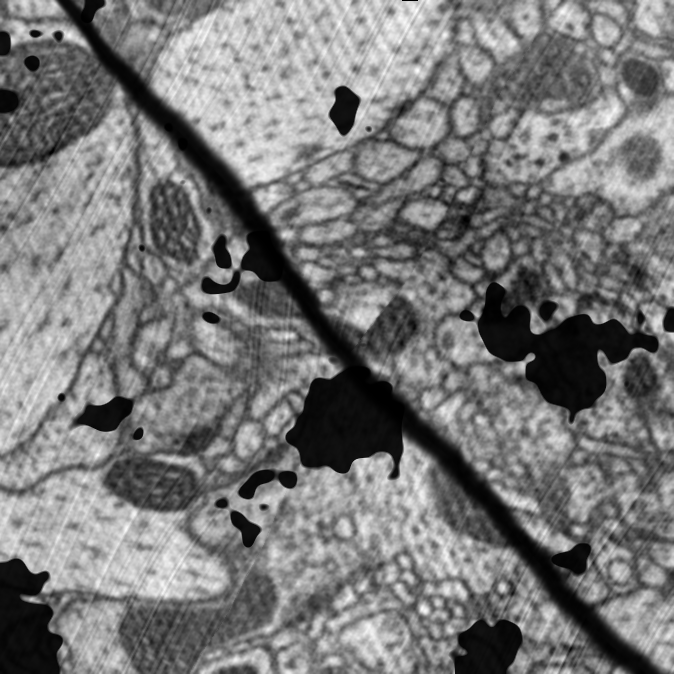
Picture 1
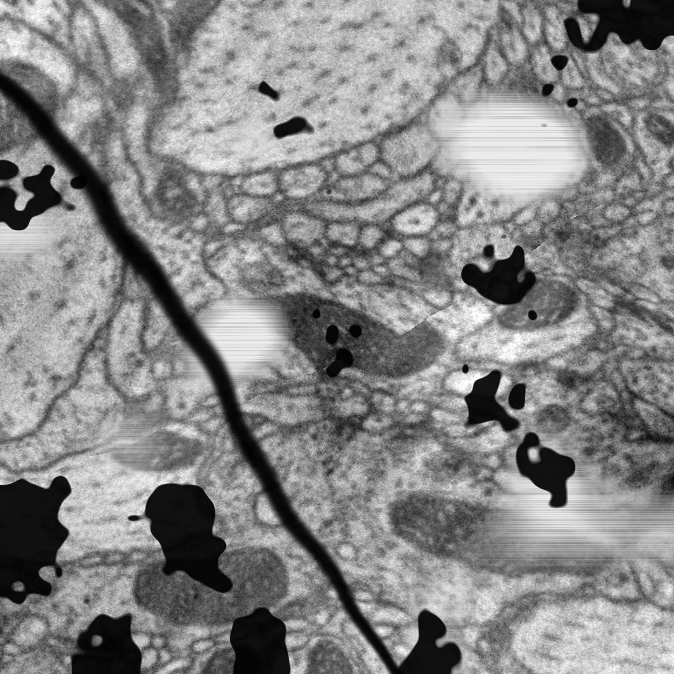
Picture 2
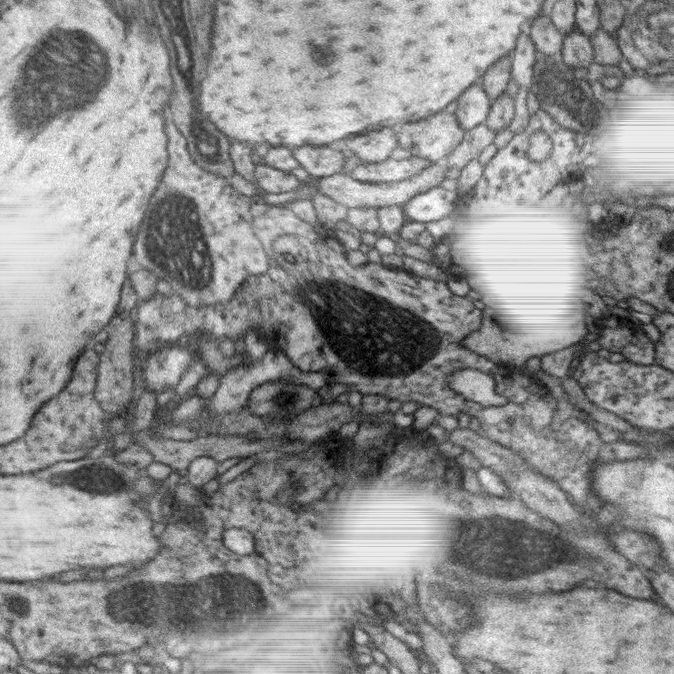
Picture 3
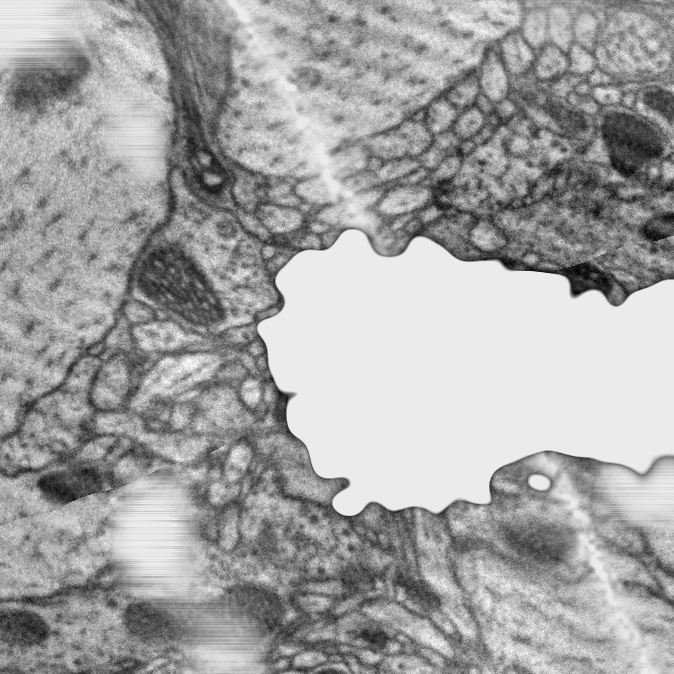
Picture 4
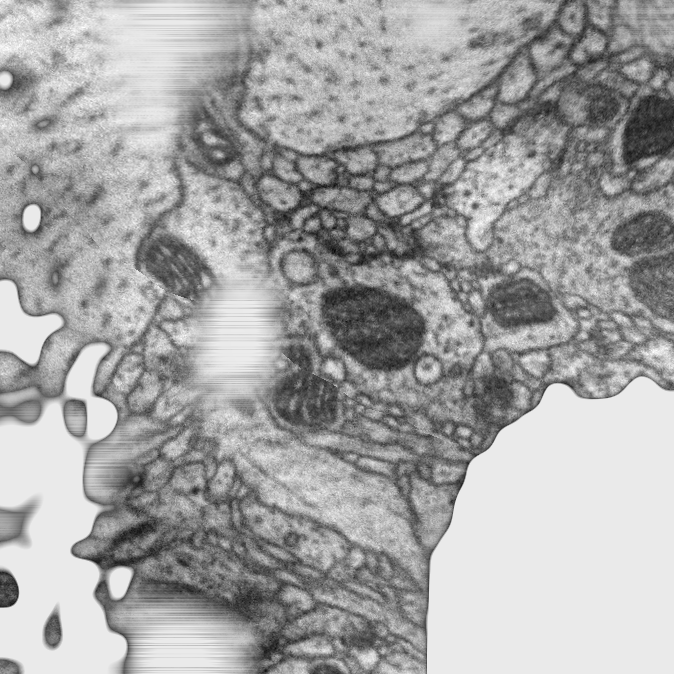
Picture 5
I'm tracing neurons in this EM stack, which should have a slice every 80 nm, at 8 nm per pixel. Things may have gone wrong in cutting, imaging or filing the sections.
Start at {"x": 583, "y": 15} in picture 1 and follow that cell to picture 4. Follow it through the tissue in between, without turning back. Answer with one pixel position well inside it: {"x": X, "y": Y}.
{"x": 552, "y": 63}

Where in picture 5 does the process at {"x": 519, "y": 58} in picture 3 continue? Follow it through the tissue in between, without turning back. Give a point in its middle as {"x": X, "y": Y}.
{"x": 516, "y": 84}

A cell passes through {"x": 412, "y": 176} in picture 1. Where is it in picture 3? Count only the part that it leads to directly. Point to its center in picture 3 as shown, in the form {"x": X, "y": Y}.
{"x": 347, "y": 192}

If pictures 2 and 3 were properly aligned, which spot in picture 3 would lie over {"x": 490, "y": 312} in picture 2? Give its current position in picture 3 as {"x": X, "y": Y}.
{"x": 476, "y": 313}

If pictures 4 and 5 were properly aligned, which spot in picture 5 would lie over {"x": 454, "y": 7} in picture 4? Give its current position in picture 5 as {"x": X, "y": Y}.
{"x": 470, "y": 17}

